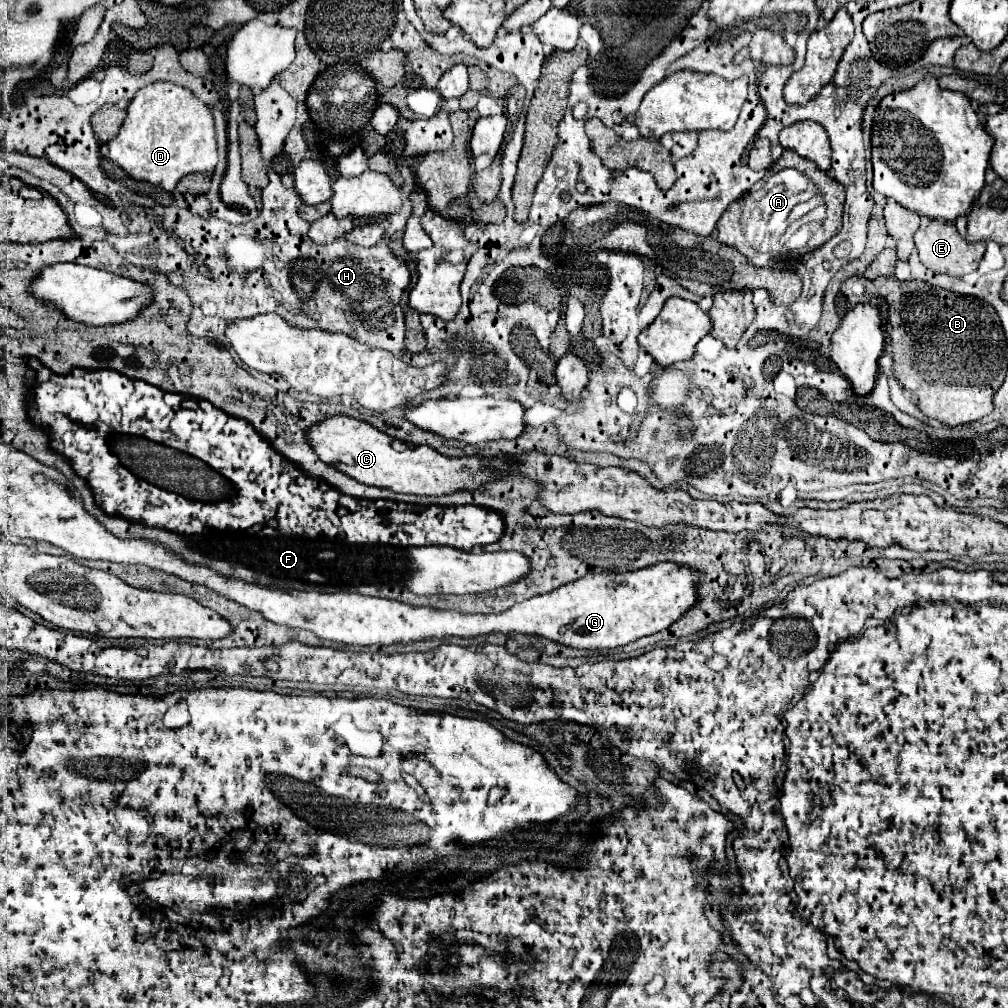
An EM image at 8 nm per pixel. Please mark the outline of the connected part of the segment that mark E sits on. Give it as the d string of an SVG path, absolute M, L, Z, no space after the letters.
M930 220L924 228L920 228L914 236L914 242L920 252L920 260L926 268L930 268L936 274L948 274L952 278L962 278L962 276L970 274L972 270L976 270L984 256L984 250L986 250L984 242L968 244L952 224L944 224L944 222L936 222L936 220Z

